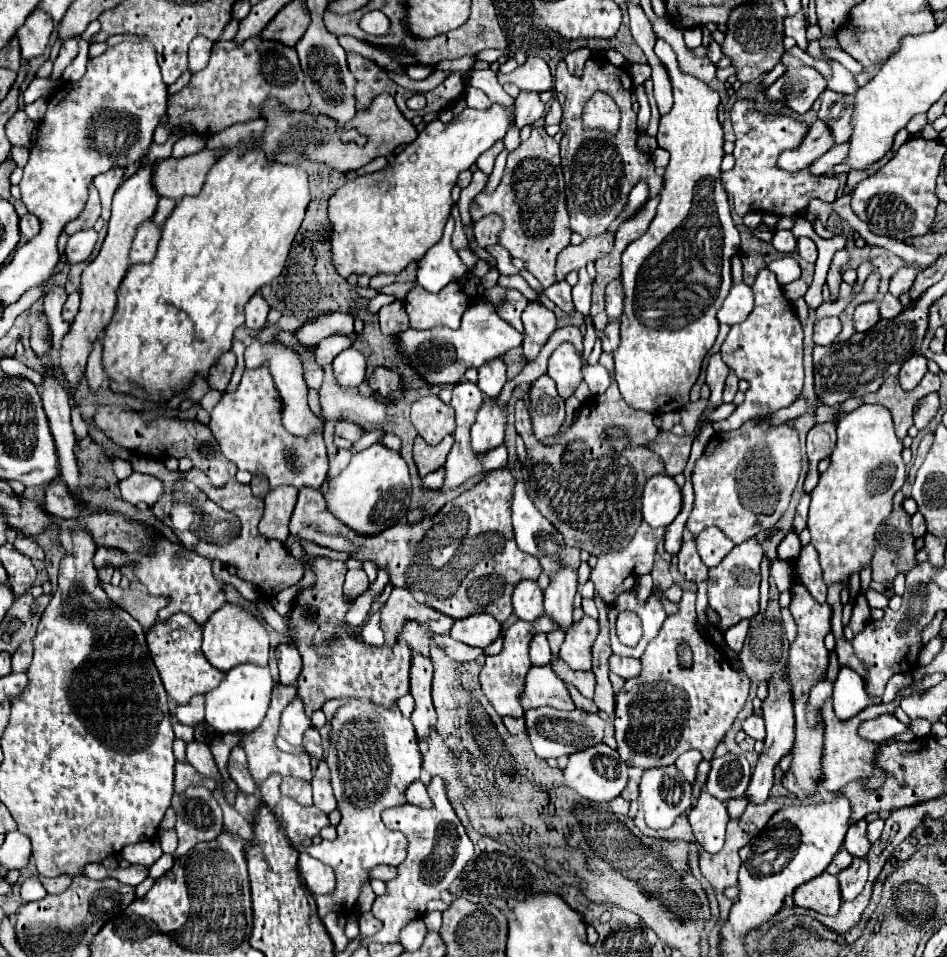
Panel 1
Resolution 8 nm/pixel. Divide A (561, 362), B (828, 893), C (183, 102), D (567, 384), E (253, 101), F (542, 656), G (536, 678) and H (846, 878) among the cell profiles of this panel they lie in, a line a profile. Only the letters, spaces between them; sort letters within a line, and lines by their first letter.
A D
B
C E
F
G
H

